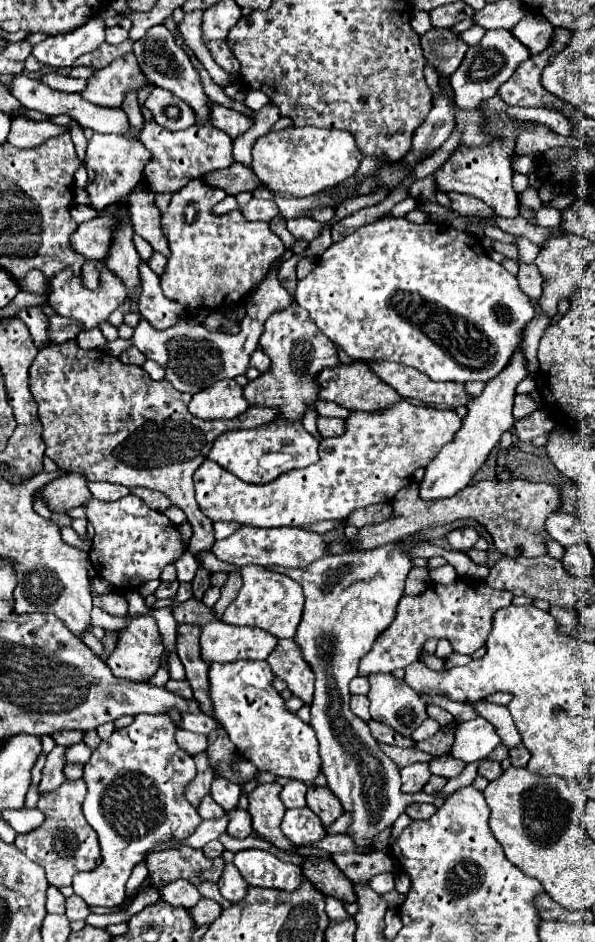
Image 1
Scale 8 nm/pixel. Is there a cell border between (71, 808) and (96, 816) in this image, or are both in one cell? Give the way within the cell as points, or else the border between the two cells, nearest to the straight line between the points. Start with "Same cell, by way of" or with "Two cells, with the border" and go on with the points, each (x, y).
Two cells, with the border (72, 885), (73, 877), (78, 872), (93, 871), (102, 861), (97, 834), (91, 825), (87, 823), (82, 812), (86, 795), (86, 783), (83, 778)

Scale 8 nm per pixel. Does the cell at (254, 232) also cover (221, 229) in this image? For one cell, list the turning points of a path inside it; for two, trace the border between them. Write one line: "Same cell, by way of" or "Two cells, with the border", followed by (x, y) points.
Same cell, by way of (240, 230), (231, 240)

